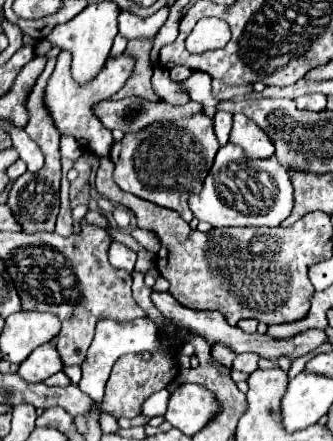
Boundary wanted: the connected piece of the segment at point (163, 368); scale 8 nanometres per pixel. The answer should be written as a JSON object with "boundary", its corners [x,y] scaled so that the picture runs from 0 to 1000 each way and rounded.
{"boundary":[[[381,803],[369,807],[369,816],[345,821],[339,830],[339,844],[333,844],[333,857],[321,866],[321,880],[315,880],[315,902],[303,912],[303,925],[351,948],[405,948],[423,939],[423,916],[459,893],[459,889],[477,889],[489,884],[526,853],[532,853],[532,834],[526,830],[526,816],[520,812],[502,812],[489,803],[459,803],[453,816],[423,816],[417,807],[405,803]]]}

